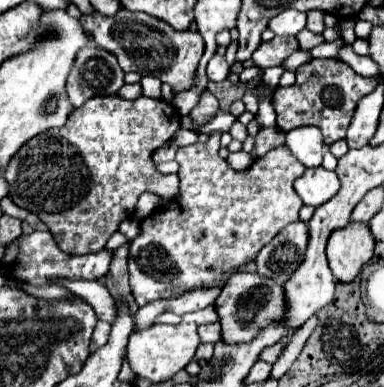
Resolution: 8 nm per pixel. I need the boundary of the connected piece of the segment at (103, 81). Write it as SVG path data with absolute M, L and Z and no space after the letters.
M97 45L83 47L67 77L67 95L73 107L81 107L97 95L117 95L123 87L123 71L113 53Z

